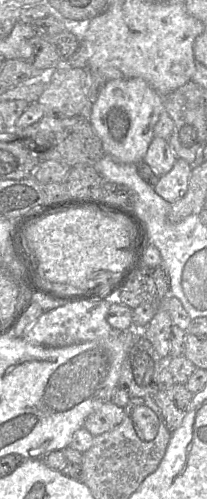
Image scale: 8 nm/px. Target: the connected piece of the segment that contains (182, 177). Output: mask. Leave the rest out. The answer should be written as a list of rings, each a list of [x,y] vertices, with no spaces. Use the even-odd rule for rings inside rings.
[[[177,159],[172,170],[163,175],[154,186],[155,192],[167,202],[174,204],[187,193],[191,172],[191,164]]]

